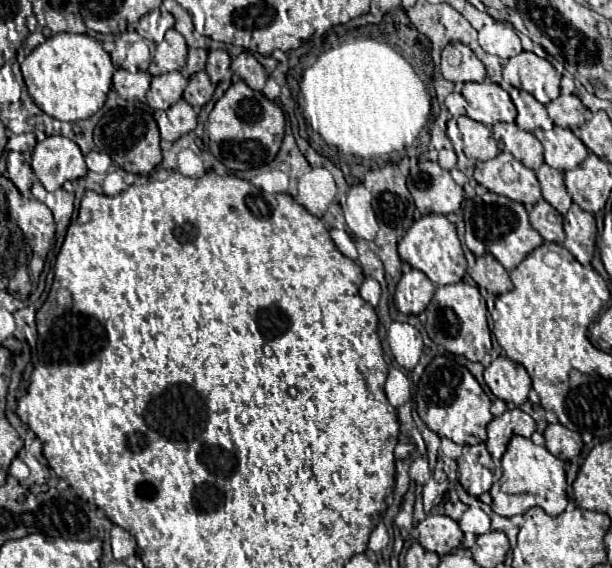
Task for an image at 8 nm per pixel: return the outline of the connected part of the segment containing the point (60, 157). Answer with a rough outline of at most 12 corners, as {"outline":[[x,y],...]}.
{"outline":[[58,135],[34,147],[48,191],[88,173],[80,147]]}

